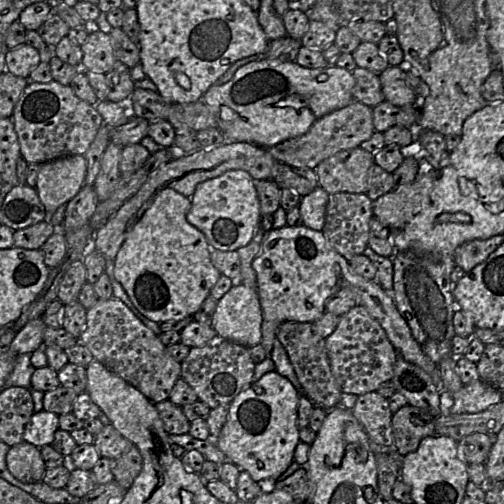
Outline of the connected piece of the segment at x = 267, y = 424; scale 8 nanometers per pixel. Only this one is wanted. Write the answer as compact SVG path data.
M277 371L264 374L229 404L226 422L216 439L218 448L257 483L278 480L294 461L294 451L300 442L297 426L299 397L291 382Z

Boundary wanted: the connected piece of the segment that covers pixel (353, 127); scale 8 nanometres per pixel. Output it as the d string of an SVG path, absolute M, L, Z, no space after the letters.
M357 100L317 119L308 131L298 137L266 148L279 162L299 168L315 169L323 160L340 151L359 147L374 133L373 109Z

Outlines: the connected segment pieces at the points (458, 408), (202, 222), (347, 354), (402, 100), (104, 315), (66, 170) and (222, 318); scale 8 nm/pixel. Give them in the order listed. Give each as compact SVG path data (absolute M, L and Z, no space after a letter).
M479 379L464 385L453 398L450 414L477 413L502 401L502 391Z
M241 169L229 170L196 186L191 208L186 215L189 224L200 230L208 244L221 251L235 251L253 238L260 221L260 203L254 179Z
M355 306L340 316L335 331L325 339L332 374L342 393L363 395L376 391L394 374L397 351L386 332L364 306Z
M388 66L379 73L379 80L385 100L395 106L416 103L416 94L408 82L405 66Z
M115 297L108 300L98 299L95 305L86 311L86 329L77 343L88 348L95 360L132 385L154 404L167 400L175 382L181 377L181 364L168 354L166 346L158 336Z
M84 155L66 156L40 165L35 189L43 204L45 222L51 222L55 211L66 205L85 184Z
M238 284L217 301L212 328L220 337L250 348L261 342L262 323L257 289Z

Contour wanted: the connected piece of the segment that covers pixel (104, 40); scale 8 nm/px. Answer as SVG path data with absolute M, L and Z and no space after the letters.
M100 30L89 34L81 45L83 59L81 69L96 73L108 73L118 61L115 57L110 33Z

